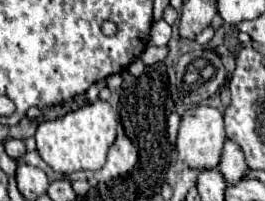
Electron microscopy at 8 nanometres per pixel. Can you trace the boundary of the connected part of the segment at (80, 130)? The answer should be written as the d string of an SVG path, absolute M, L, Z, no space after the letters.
M97 101L95 105L87 105L79 111L65 115L63 119L45 121L37 127L37 151L41 159L51 165L59 173L73 173L73 171L97 171L103 167L109 147L115 141L115 127L117 127L117 113L107 101Z

